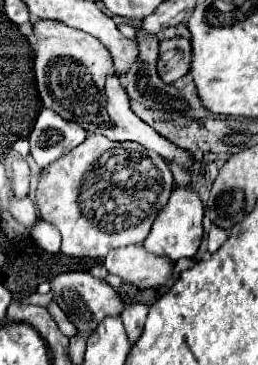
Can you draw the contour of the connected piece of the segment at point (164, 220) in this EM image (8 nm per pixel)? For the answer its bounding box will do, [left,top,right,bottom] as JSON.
[143,187,205,261]

